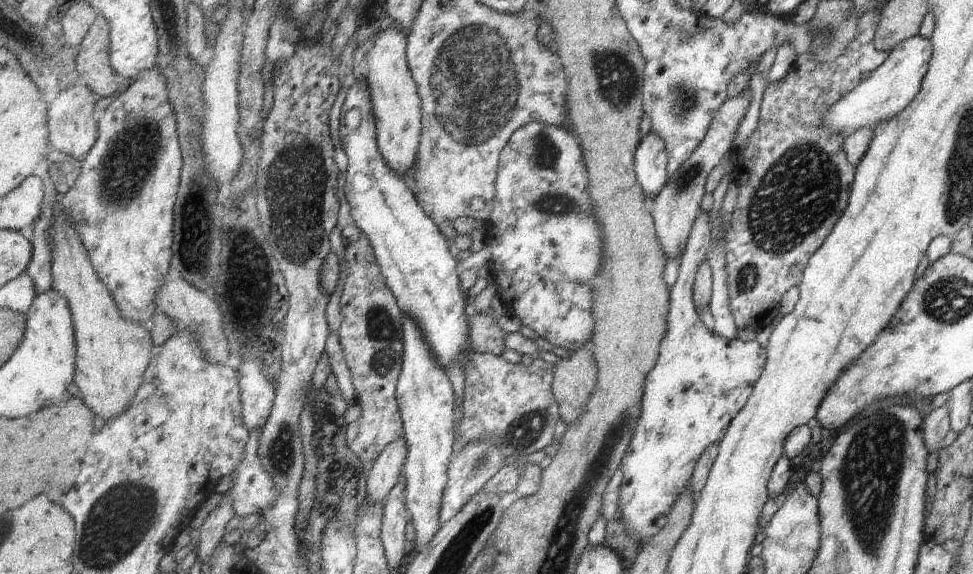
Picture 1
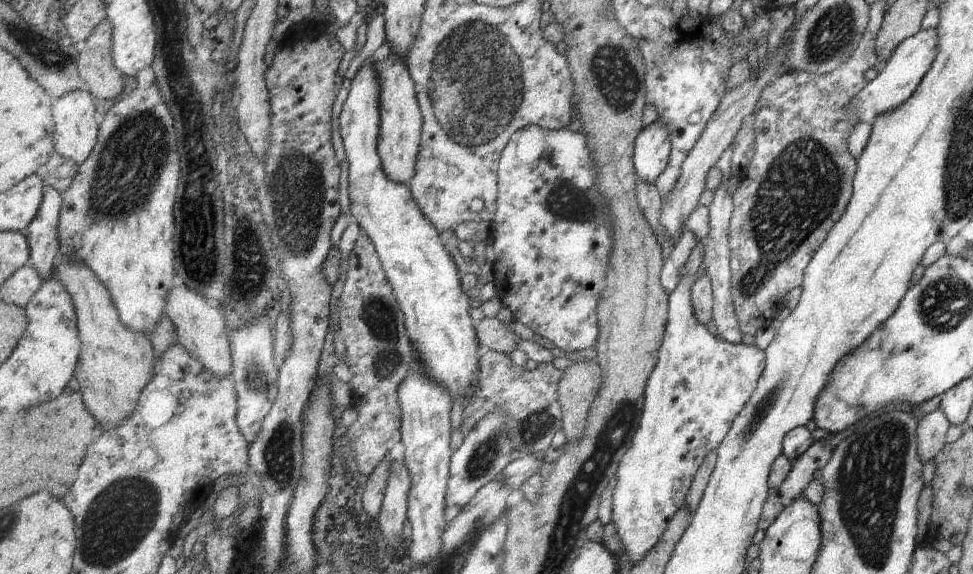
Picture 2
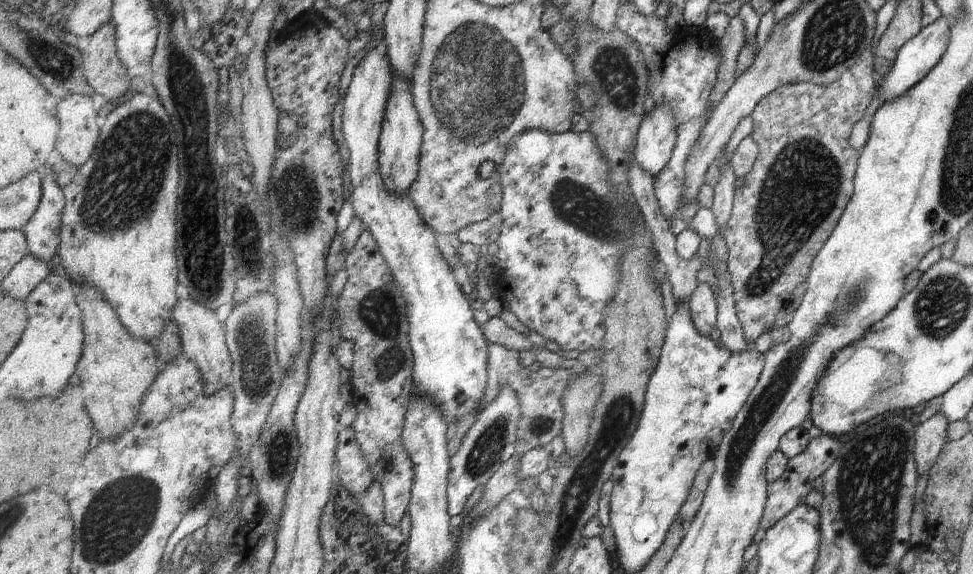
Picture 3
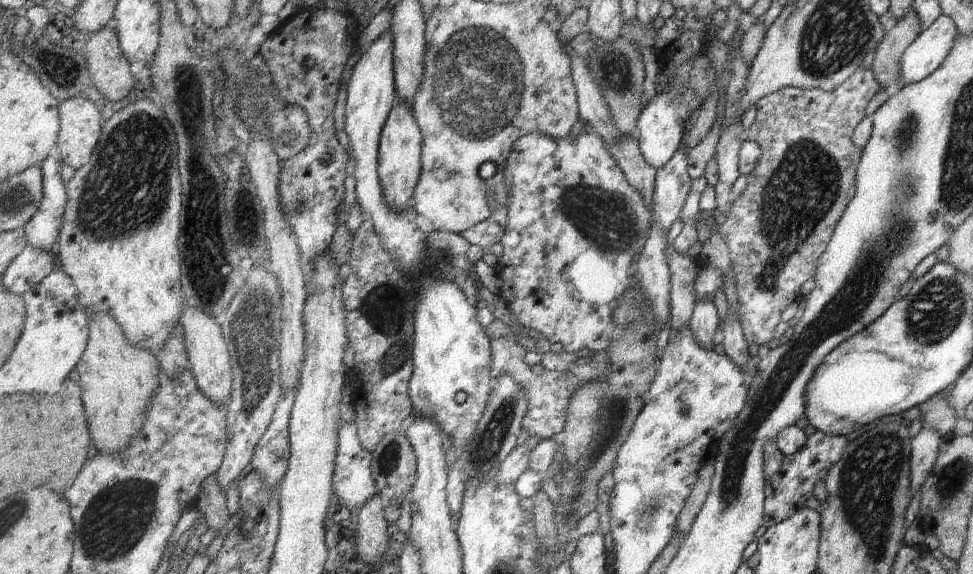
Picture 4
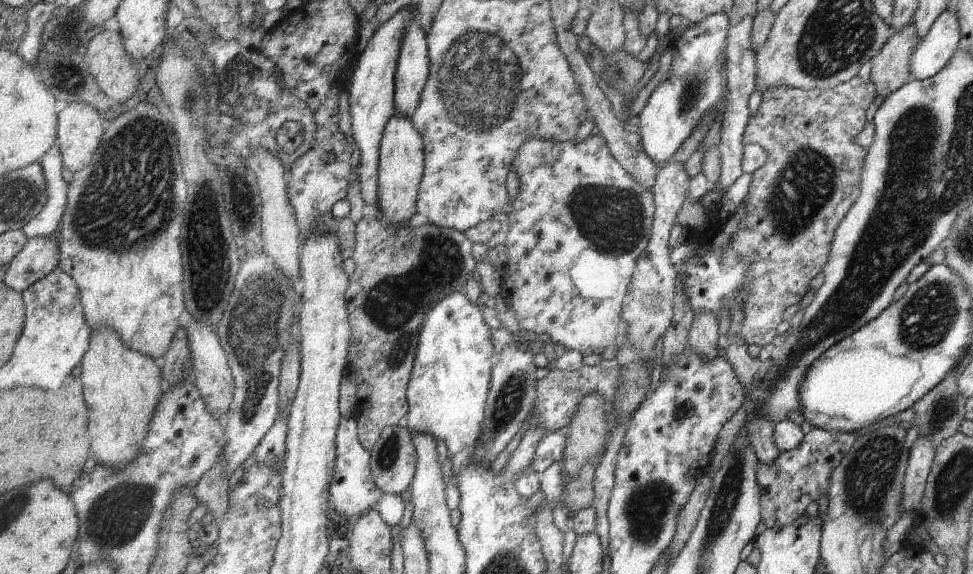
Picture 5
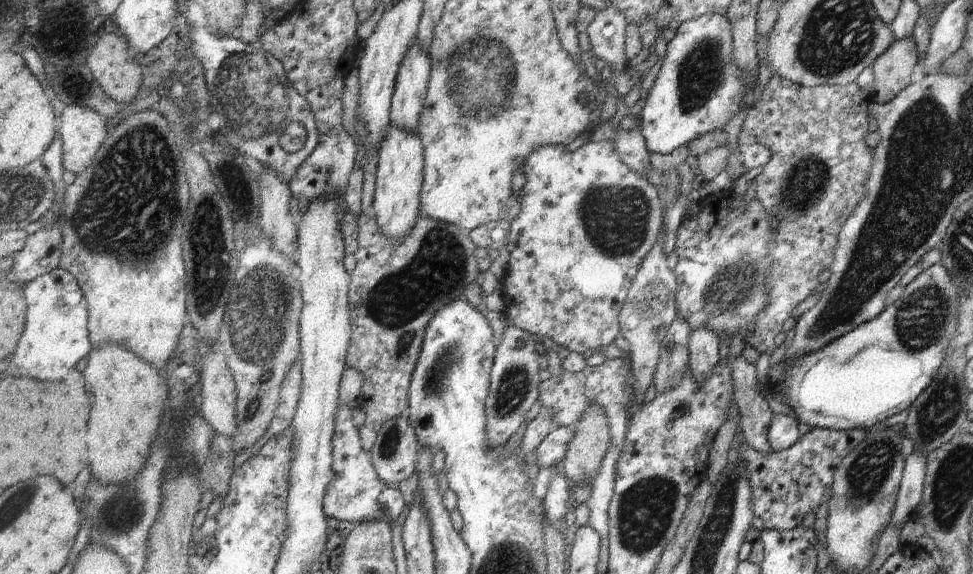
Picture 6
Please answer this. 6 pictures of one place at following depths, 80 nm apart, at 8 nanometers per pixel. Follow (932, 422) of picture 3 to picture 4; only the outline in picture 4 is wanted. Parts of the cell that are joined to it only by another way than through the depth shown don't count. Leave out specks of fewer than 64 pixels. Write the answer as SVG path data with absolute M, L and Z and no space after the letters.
M923 428L910 440L908 489L911 496L920 492L920 486L929 474L928 470L932 469L941 440L935 431Z

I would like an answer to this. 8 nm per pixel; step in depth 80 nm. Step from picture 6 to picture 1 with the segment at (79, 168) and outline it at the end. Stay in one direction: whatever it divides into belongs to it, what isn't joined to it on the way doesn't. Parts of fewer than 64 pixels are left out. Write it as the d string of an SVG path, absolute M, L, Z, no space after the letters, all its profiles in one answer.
M82 81L65 88L57 96L50 98L48 106L48 126L51 147L61 153L71 155L81 164L88 158L89 152L96 146L98 140L98 120L93 118L95 110L95 96L93 90Z

